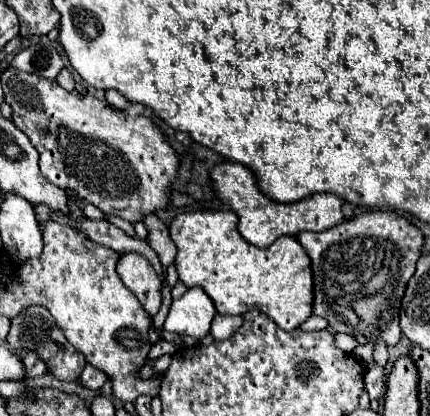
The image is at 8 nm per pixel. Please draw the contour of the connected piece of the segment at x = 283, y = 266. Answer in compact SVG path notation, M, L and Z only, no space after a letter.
M204 210L178 214L170 224L176 244L178 278L188 286L200 286L214 302L218 314L244 314L252 308L268 314L282 330L294 330L312 316L312 266L308 252L294 236L282 236L268 248L246 242L236 230L234 210Z

